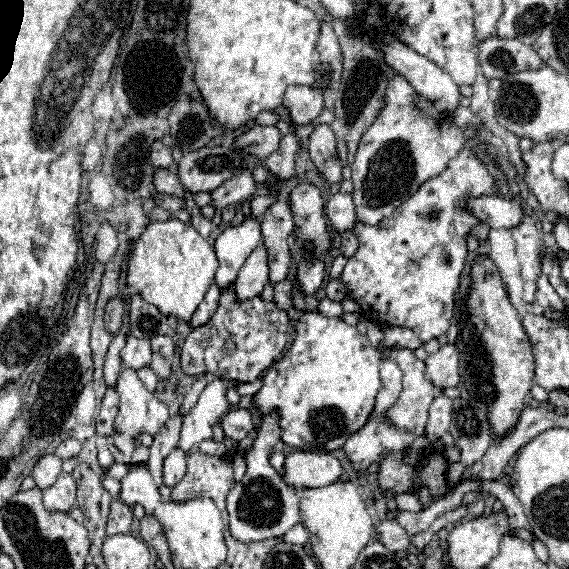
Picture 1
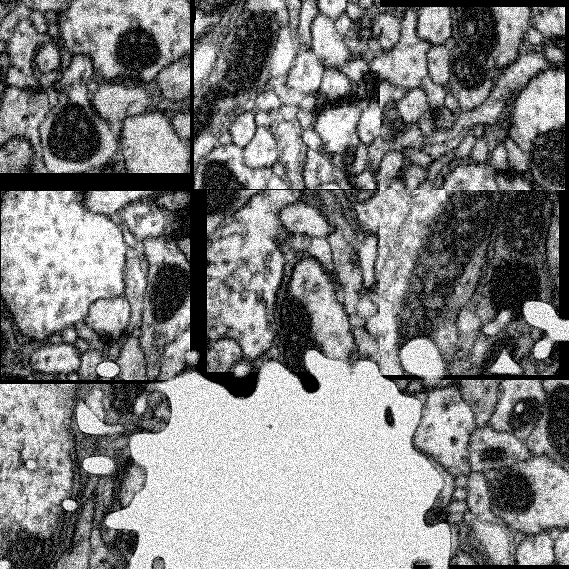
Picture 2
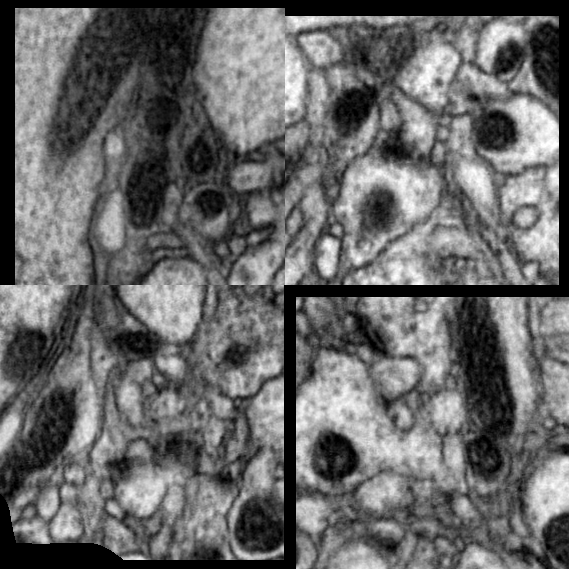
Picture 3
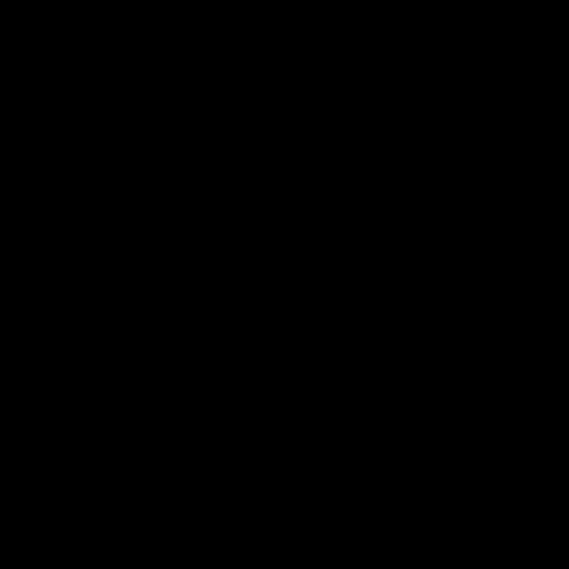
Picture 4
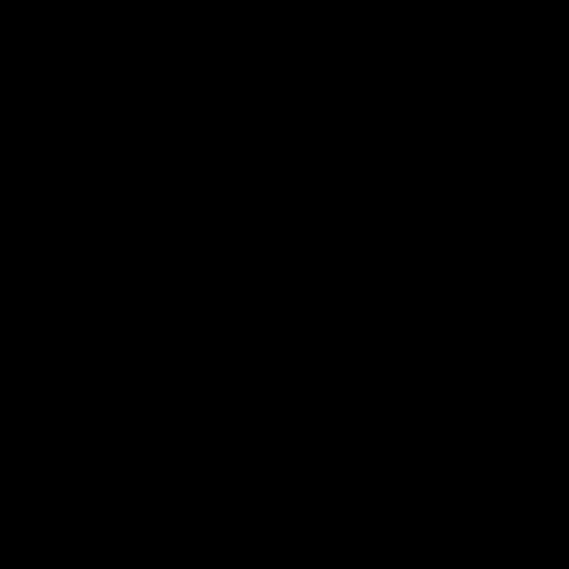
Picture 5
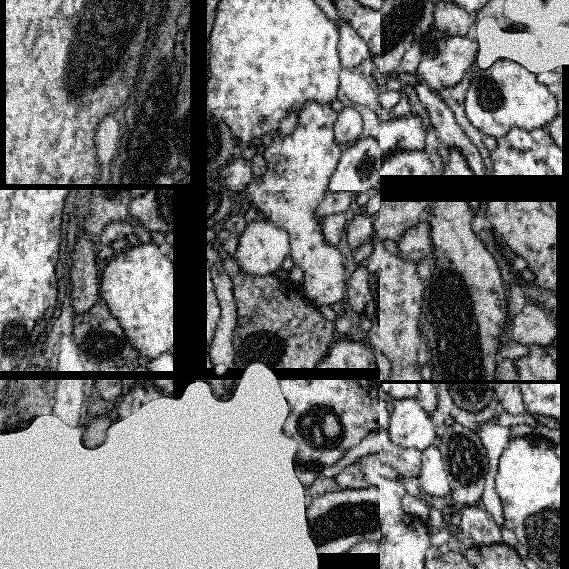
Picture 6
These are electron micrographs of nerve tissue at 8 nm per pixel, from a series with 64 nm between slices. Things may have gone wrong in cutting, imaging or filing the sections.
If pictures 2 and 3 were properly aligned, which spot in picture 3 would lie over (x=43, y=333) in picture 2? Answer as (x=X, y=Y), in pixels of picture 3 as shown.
(x=246, y=151)

